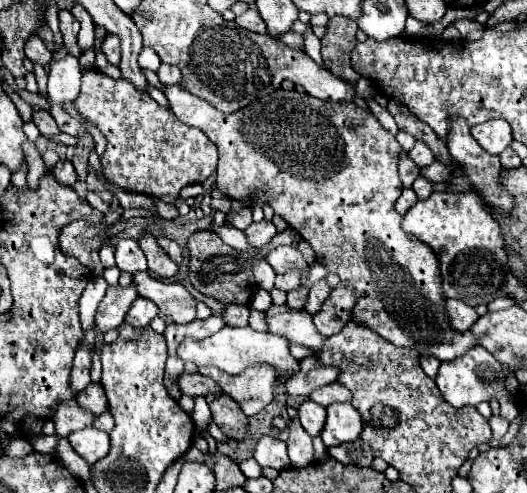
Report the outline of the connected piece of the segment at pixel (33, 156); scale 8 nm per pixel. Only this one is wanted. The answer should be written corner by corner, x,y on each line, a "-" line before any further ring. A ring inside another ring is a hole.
32,140
24,142
24,154
26,154
26,160
28,160
28,186
36,188
38,182
40,182
40,178
46,172
46,166
44,166
44,162
40,158
40,152
36,150
36,146
34,146

